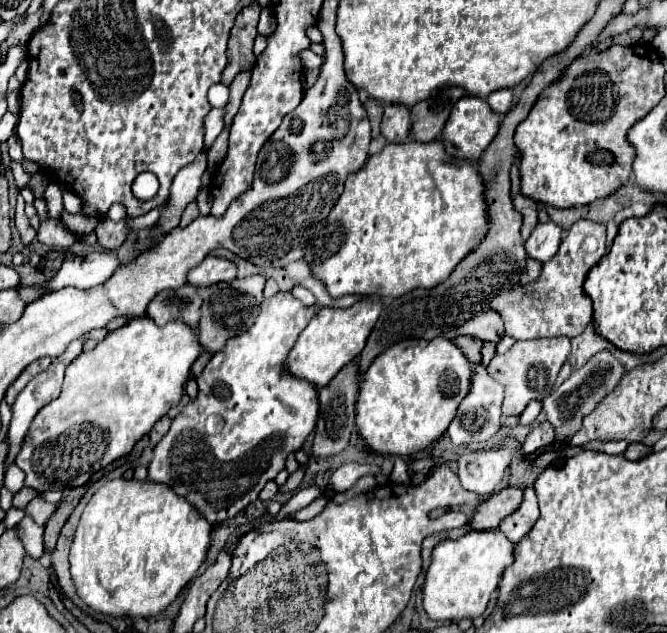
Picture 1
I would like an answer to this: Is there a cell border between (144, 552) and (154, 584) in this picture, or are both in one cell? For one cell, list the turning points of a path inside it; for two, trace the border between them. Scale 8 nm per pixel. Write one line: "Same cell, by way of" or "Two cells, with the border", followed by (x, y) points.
Same cell, by way of (141, 585), (152, 588)

